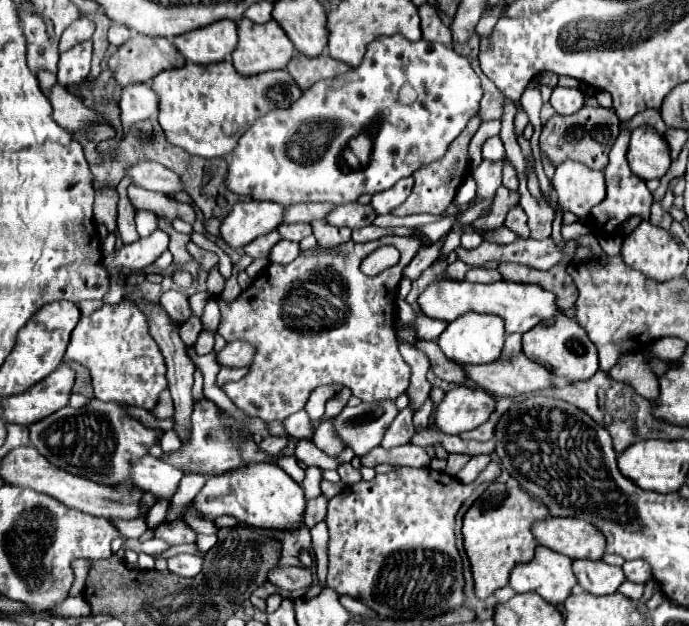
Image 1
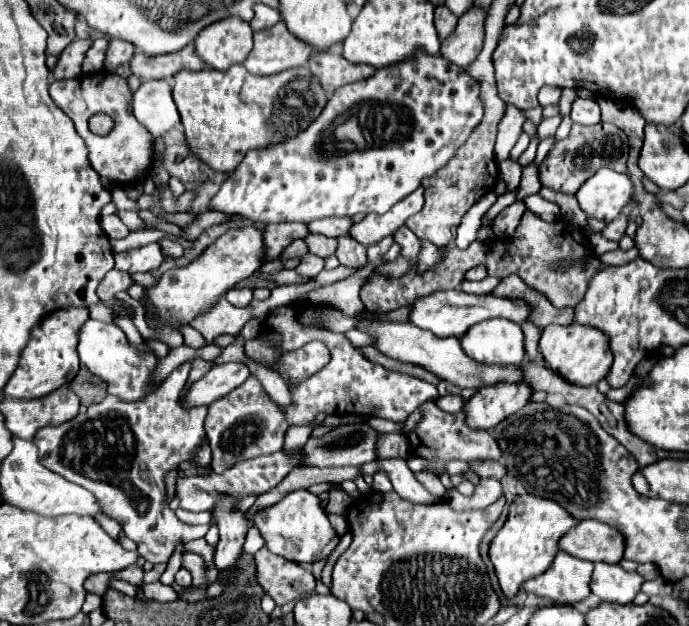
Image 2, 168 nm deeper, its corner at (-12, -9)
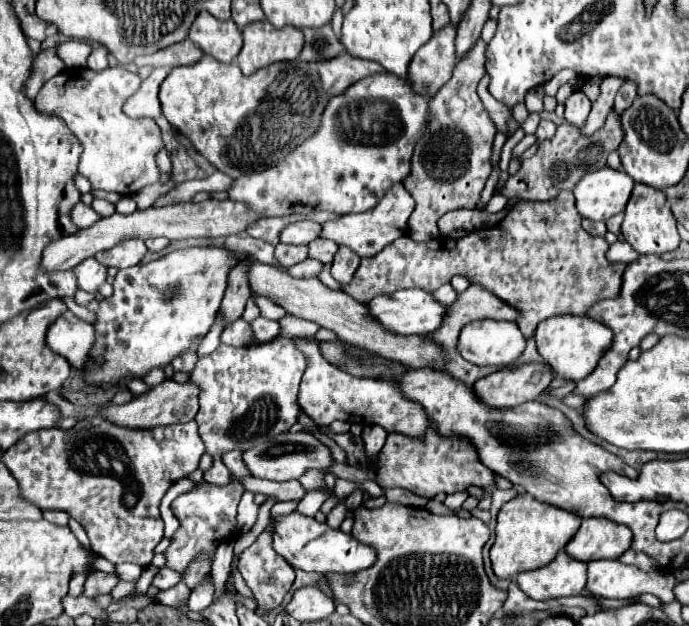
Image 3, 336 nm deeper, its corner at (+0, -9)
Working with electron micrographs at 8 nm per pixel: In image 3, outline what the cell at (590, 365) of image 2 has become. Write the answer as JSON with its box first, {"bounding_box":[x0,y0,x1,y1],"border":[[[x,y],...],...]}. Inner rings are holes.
{"bounding_box":[534,316,612,382],"border":[[[560,316],[540,322],[534,340],[538,346],[538,354],[556,372],[556,376],[578,382],[592,374],[598,364],[598,358],[608,350],[612,332],[604,324],[586,316]]]}

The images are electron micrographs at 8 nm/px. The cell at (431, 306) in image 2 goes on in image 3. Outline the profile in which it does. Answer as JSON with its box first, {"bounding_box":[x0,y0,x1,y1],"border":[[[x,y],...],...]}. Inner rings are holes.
{"bounding_box":[368,288,450,334],"border":[[[410,288],[374,298],[372,302],[368,302],[368,310],[386,330],[392,330],[394,334],[432,334],[444,322],[446,314],[450,312],[450,306],[438,302],[430,292]]]}

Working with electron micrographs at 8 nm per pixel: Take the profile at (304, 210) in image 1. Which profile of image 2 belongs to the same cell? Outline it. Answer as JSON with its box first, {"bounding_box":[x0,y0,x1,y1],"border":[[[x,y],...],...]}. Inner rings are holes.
{"bounding_box":[264,222,308,262],"border":[[[294,222],[294,224],[276,224],[276,226],[266,226],[264,232],[264,262],[276,260],[282,250],[296,238],[306,238],[308,228],[306,224]]]}

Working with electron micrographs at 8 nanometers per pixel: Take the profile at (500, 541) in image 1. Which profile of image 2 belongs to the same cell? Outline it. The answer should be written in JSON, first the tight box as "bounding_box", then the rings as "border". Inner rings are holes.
{"bounding_box":[490,494,576,598],"border":[[[532,494],[518,496],[512,506],[504,528],[496,534],[490,544],[490,560],[496,568],[496,576],[506,598],[516,596],[522,582],[544,574],[560,552],[558,540],[576,526],[576,520],[556,502],[548,498],[536,498]]]}

